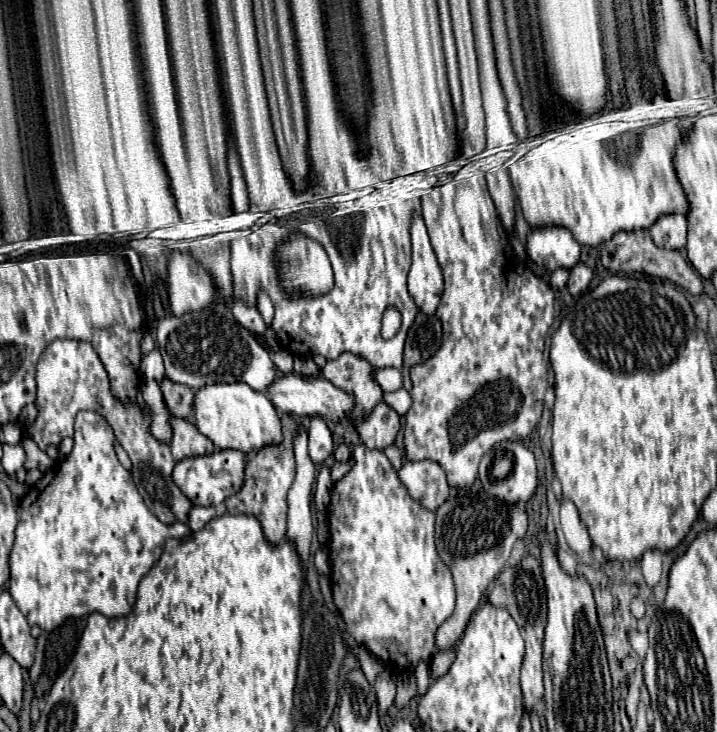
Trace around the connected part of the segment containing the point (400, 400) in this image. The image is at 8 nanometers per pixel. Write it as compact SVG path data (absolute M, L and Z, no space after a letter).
M398 389L396 393L384 395L384 401L388 405L392 405L400 415L406 415L408 409L410 409L410 405L412 405L412 395L406 389Z

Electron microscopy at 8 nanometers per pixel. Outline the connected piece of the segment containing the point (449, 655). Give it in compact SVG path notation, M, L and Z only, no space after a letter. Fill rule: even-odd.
M448 647L444 651L436 651L434 657L432 657L432 661L430 661L430 679L436 679L436 677L444 675L450 669L454 657L456 657L454 647Z

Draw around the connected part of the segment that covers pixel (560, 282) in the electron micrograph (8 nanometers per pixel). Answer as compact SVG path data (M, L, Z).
M554 269L552 273L550 273L550 285L554 287L554 289L562 289L564 285L566 285L566 279L568 279L568 271L566 269Z

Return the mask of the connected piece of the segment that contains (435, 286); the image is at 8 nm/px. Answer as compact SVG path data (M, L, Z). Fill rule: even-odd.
M418 215L412 219L412 269L408 275L408 289L418 309L424 313L436 311L444 289L442 269L432 251L424 219Z

